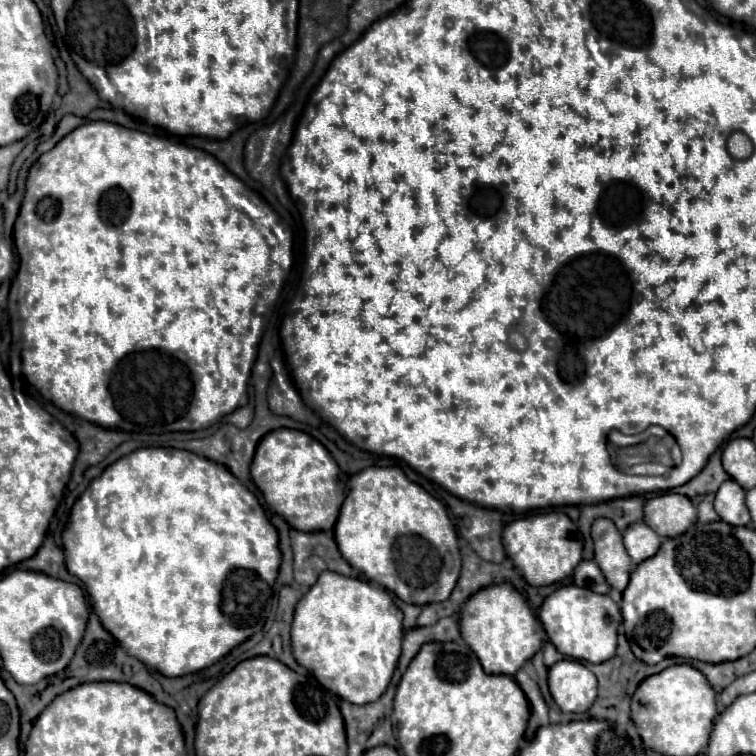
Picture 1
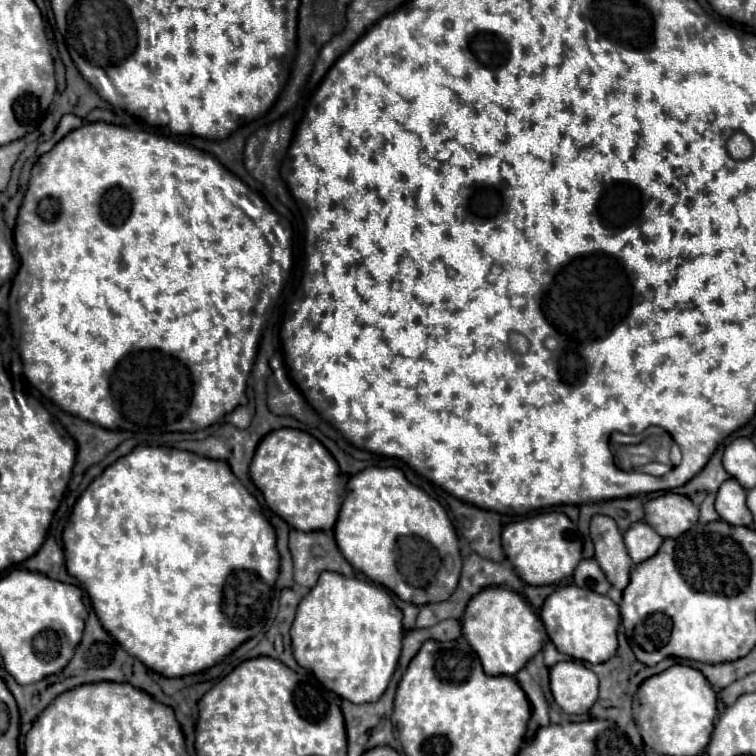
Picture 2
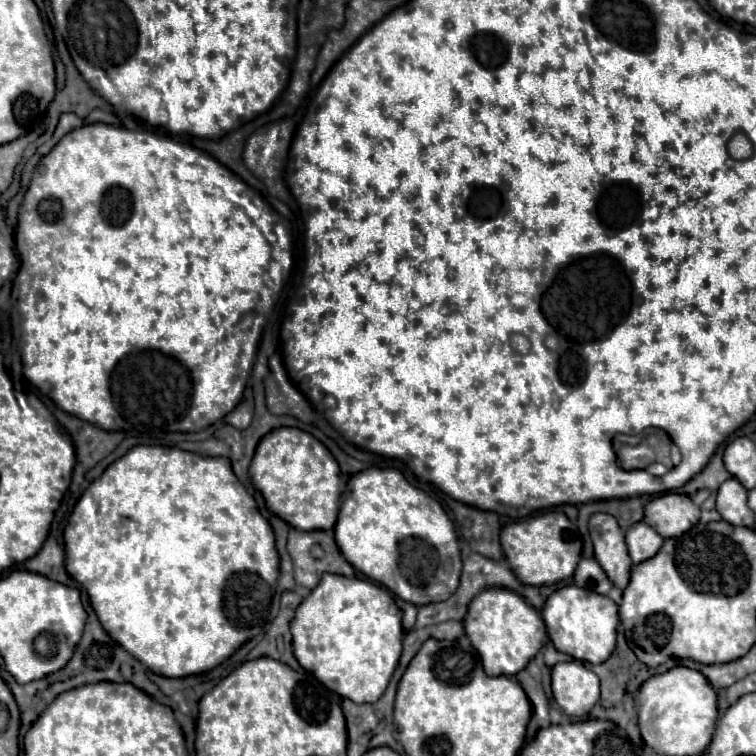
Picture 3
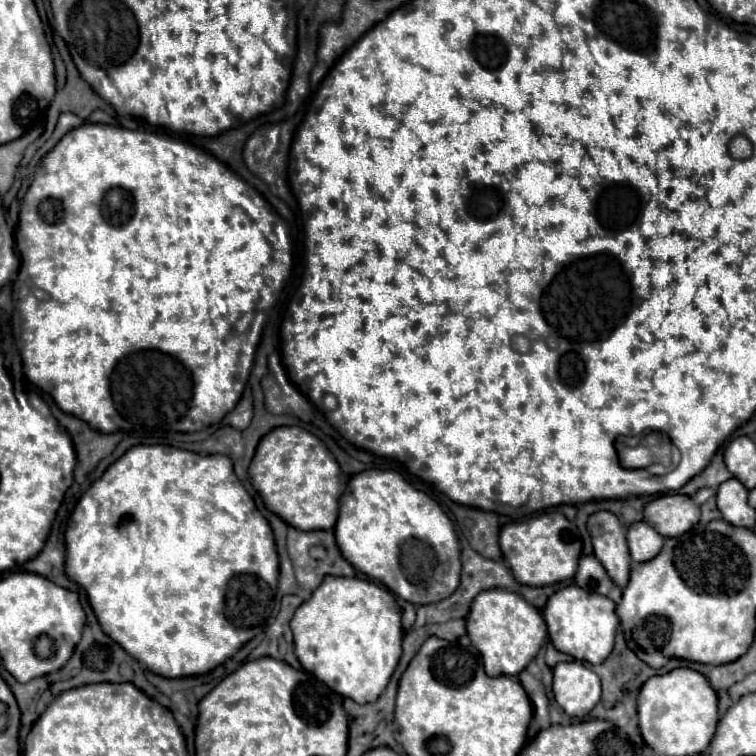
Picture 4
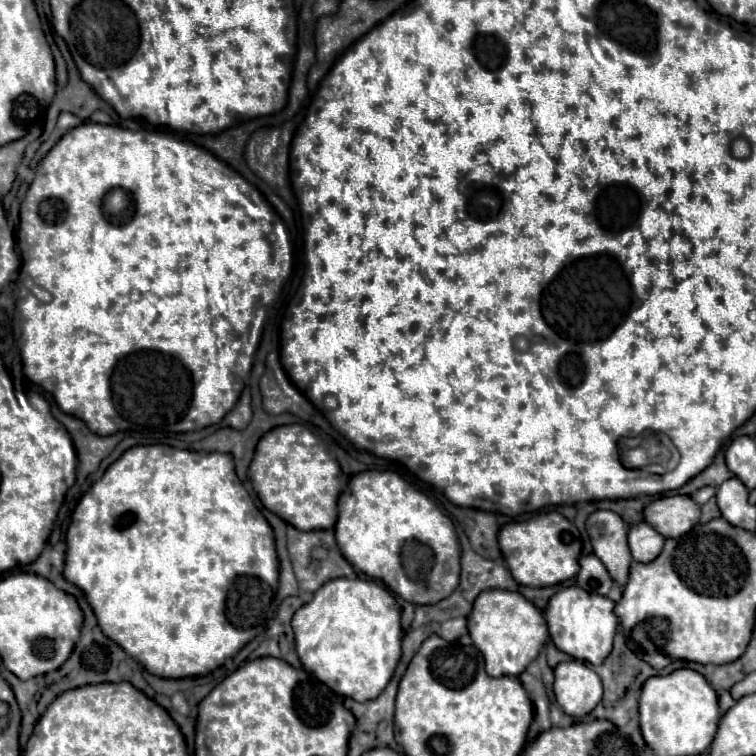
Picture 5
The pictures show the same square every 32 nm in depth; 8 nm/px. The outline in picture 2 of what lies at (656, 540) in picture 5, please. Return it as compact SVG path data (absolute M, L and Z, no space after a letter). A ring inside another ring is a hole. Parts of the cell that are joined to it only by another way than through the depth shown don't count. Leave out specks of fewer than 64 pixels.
M644 522L632 524L624 534L624 542L626 542L628 554L634 564L652 558L658 552L662 540L664 538L660 534L656 534L652 528L648 528L648 524L644 524Z

